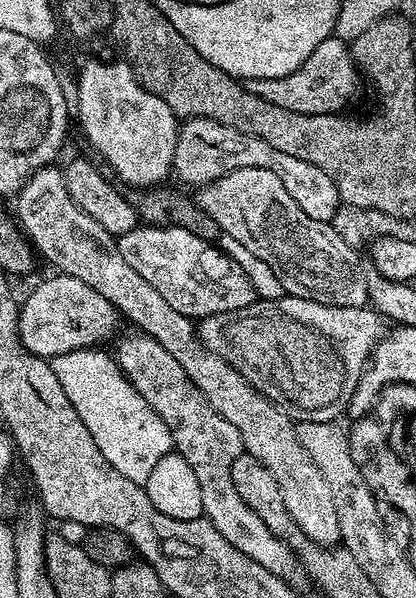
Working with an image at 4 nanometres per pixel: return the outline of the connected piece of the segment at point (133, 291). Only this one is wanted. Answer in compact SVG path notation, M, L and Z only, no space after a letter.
M50 165L39 169L24 187L17 192L16 222L24 232L36 254L41 255L62 275L70 275L83 285L91 285L95 293L107 297L111 305L117 308L134 323L138 332L150 335L179 365L183 365L183 373L191 377L191 381L207 397L211 409L222 415L235 429L239 429L239 437L244 454L255 457L275 477L279 485L279 493L283 497L283 505L287 505L287 513L321 547L336 548L341 543L339 533L339 517L335 513L335 501L331 498L331 489L315 469L311 457L307 457L307 449L299 445L294 420L290 419L280 407L260 395L234 367L227 365L215 353L208 351L201 343L201 337L194 320L179 313L179 309L171 309L163 297L159 297L156 289L151 289L127 261L123 261L123 253L119 253L117 239L103 225L99 225L92 217L87 217L75 201L67 193L65 176L56 166Z

